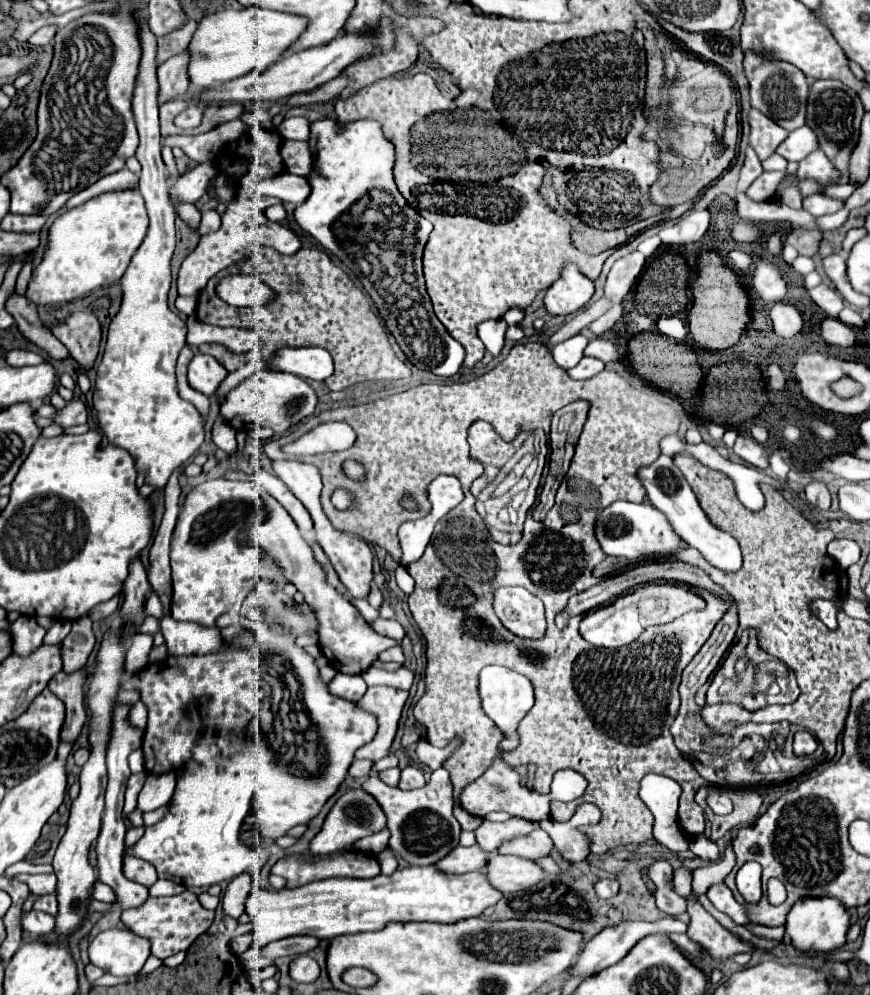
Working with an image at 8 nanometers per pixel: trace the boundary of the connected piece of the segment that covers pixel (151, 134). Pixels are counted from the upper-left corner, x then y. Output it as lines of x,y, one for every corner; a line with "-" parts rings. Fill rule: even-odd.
146,11
140,13
140,43
142,61
132,107
140,133
136,157
142,165
140,193
146,201
150,227
128,265
122,285
122,305
108,329
104,357
96,369
94,409
98,423
112,445
128,449
136,463
136,471
144,473
146,483
162,491
170,473
186,463
204,443
204,425
200,413
188,401
182,401
176,391
176,357
186,345
184,319
168,309
170,289
170,259
174,253
174,219
176,211
168,193
166,165
160,157
160,127
158,127
158,81
156,81
156,37
146,25

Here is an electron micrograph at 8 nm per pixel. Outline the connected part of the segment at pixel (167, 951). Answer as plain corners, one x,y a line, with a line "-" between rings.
184,891
174,897
150,897
142,909
128,909
122,911
120,921
132,933
144,937
152,945
152,955
166,959
178,951
186,951
194,939
204,933
214,919
214,911
208,911
200,905
198,897
192,891

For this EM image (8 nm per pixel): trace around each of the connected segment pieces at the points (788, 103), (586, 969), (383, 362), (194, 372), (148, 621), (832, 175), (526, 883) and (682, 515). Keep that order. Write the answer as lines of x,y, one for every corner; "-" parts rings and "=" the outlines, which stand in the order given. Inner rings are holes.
744,53
744,71
750,83
750,103
754,109
758,109
788,131
794,131
804,125
808,81
800,69
790,63
764,59
756,53
=
667,916
659,921
652,923
644,923
644,921
630,921
624,925
616,925
616,927
606,927
602,929
598,935
594,935
582,949
582,953
578,955
578,961
568,969
568,979
572,977
594,977
596,973
600,973
602,969
614,965
616,961
620,961
642,937
652,935
652,933
685,933
687,924
672,916
=
254,245
252,253
249,253
249,256
242,261
251,261
254,273
263,274
263,283
270,285
278,293
278,297
272,303
254,307
254,309
250,309
250,307
244,307
244,309
230,307
220,297
216,297
216,285
220,283
222,277
228,275
224,271
218,277
210,279
210,283
206,285
206,289
200,293
198,307
196,307
196,317
202,323
210,323
210,325
222,325
222,327
224,325
236,325
238,329
246,327
246,329
256,331
260,335
258,361
270,359
272,351
278,349
278,347
284,347
284,345
294,345
294,347
300,347
300,345
318,345
318,347
324,347
326,351
330,351
330,355
334,359
334,373
332,373
330,379
326,379
326,385
330,389
342,389
342,385
354,385
354,383
362,381
362,377
366,377
366,379
406,379
406,377
410,377
408,367
404,365
404,361
400,361
394,355
394,351
392,351
392,347
388,343
390,333
388,333
384,321
378,317
378,313
376,313
370,297
362,289
358,289
352,283
352,279
340,267
336,267
324,251
302,247
292,257
282,257
278,252
270,251
276,250
271,247
264,247
263,245
-
282,281
298,281
298,283
292,289
282,291
=
198,353
188,365
187,379
194,389
212,397
218,385
226,379
228,371
210,355
=
146,615
146,619
138,627
138,631
140,633
150,633
154,637
154,645
162,645
164,643
164,637
162,637
162,631
160,631
160,619
156,619
152,615
=
814,151
804,161
799,162
797,175
802,179
816,179
820,183
830,183
838,179
840,173
832,167
832,163
822,151
=
492,853
482,871
486,873
490,885
494,885
502,893
528,889
544,877
544,871
534,861
500,853
=
660,455
652,465
640,467
638,469
638,479
642,481
646,495
650,499
650,503
666,515
668,523
672,525
674,533
686,541
688,545
696,547
706,561
710,561
714,567
724,569
724,571
736,571
742,565
742,555
740,555
740,547
738,541
734,537
730,537
730,533
716,529
704,515
704,511
700,509
696,495
692,493
690,485
686,483
684,475
680,473
680,469
676,469
676,465
672,463
670,457

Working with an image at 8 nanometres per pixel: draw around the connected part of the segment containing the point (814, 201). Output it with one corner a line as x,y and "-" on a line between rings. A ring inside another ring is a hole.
818,195
818,197
810,197
804,201
804,209
810,211
812,215
826,215
826,213
836,213
838,209
844,207
844,199
836,199
836,197
828,197
828,195

